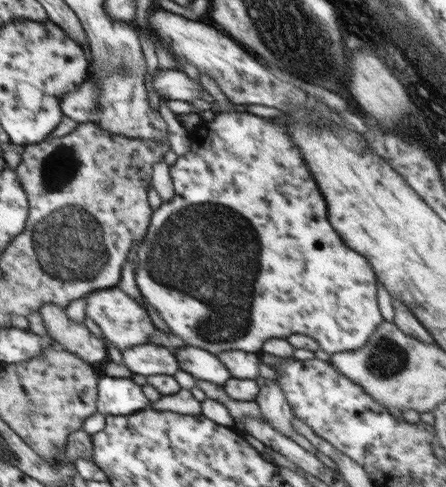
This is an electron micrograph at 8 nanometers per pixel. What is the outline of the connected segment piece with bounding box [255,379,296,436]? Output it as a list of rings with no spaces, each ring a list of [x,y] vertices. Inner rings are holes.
[[[265,379],[264,385],[259,386],[255,401],[264,415],[264,420],[276,430],[286,436],[291,436],[296,432],[292,428],[292,417],[295,415],[284,396],[284,391],[278,387],[278,381]]]

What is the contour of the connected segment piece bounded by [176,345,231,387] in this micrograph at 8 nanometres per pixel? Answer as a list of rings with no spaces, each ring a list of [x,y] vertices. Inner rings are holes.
[[[180,348],[178,352],[178,364],[182,370],[190,372],[196,378],[208,380],[208,382],[217,384],[222,387],[223,384],[231,377],[230,371],[222,364],[217,355],[202,350],[202,348]]]

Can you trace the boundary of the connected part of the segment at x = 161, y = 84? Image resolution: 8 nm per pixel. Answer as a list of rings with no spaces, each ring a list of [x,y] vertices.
[[[179,69],[157,70],[152,86],[159,96],[167,100],[182,100],[191,103],[193,100],[202,99],[203,88]]]

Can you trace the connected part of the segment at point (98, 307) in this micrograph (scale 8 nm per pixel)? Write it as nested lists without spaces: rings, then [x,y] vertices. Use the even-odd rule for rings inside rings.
[[[118,286],[91,292],[84,299],[86,299],[86,316],[98,324],[104,335],[103,339],[112,342],[121,353],[132,346],[140,346],[140,344],[148,342],[156,330],[148,312]]]

